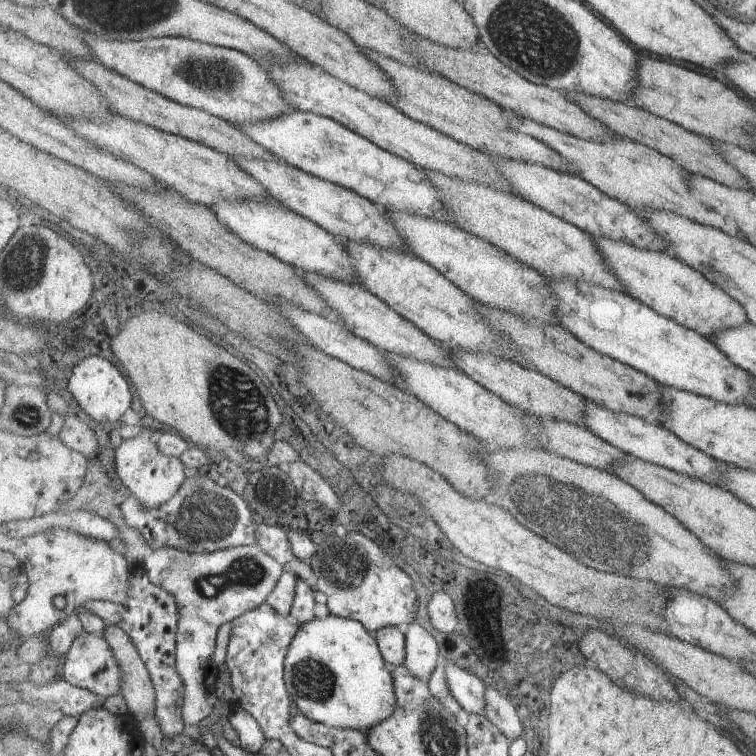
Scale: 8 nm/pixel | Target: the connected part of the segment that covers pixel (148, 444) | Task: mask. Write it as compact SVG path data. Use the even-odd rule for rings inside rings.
M142 428L141 434L136 438L122 440L114 453L113 473L123 481L127 495L137 498L145 509L157 509L169 503L169 500L177 495L179 488L187 481L182 460L163 454L159 446L151 442L152 433L151 430Z

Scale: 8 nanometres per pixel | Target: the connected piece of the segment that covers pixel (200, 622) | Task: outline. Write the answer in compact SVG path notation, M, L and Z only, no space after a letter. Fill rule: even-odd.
M254 544L239 545L236 548L203 554L181 551L177 548L153 549L149 556L144 558L142 567L145 569L151 583L161 586L166 592L173 595L178 606L179 621L178 631L176 632L175 654L176 672L182 679L182 684L185 684L185 690L187 690L185 698L191 698L191 700L185 700L185 702L189 702L189 706L197 706L197 708L182 708L182 716L186 726L198 725L203 718L207 718L213 712L211 704L215 704L215 700L217 700L215 692L197 692L197 690L201 690L205 680L210 680L211 678L215 680L217 678L217 676L214 676L217 668L215 662L213 662L217 630L225 622L232 624L236 619L266 603L282 578L283 566L275 558L271 558L269 553L264 552L259 546ZM199 694L203 696L203 700L195 698Z

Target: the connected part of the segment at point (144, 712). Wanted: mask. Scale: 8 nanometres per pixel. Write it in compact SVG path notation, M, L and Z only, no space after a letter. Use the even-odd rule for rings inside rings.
M107 624L105 630L100 635L111 646L112 652L115 654L115 659L123 672L124 680L122 682L121 695L128 706L128 715L133 717L137 722L143 720L143 718L147 718L147 716L155 717L156 691L148 667L143 661L131 636L123 628L111 624Z

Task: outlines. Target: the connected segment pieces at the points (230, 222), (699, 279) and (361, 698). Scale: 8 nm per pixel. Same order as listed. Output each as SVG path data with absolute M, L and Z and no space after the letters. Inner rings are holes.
M251 200L243 202L217 202L211 209L217 218L243 240L256 249L269 252L297 269L309 274L321 274L335 282L347 282L353 286L362 286L355 262L342 239L331 234L316 222L301 216L295 210L278 204L259 204Z
M596 238L594 242L609 268L619 276L619 280L633 297L663 316L675 320L677 324L700 332L706 337L712 337L713 334L733 330L749 322L745 306L739 300L729 296L723 288L713 284L702 272L682 260L665 252L643 250L634 244L619 240Z
M330 615L300 624L286 659L286 684L294 705L315 723L327 727L359 730L365 734L394 716L398 696L391 666L385 661L378 638L358 621Z

